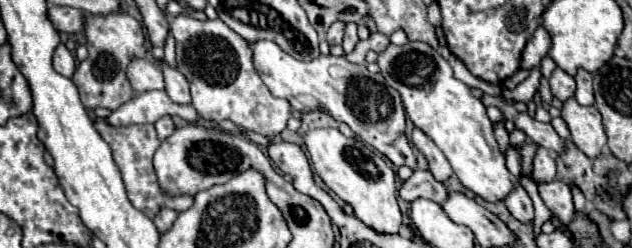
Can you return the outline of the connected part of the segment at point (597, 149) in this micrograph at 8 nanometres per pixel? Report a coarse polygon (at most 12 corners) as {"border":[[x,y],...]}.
{"border":[[575,98],[563,102],[573,144],[595,158],[607,150],[601,114]]}

